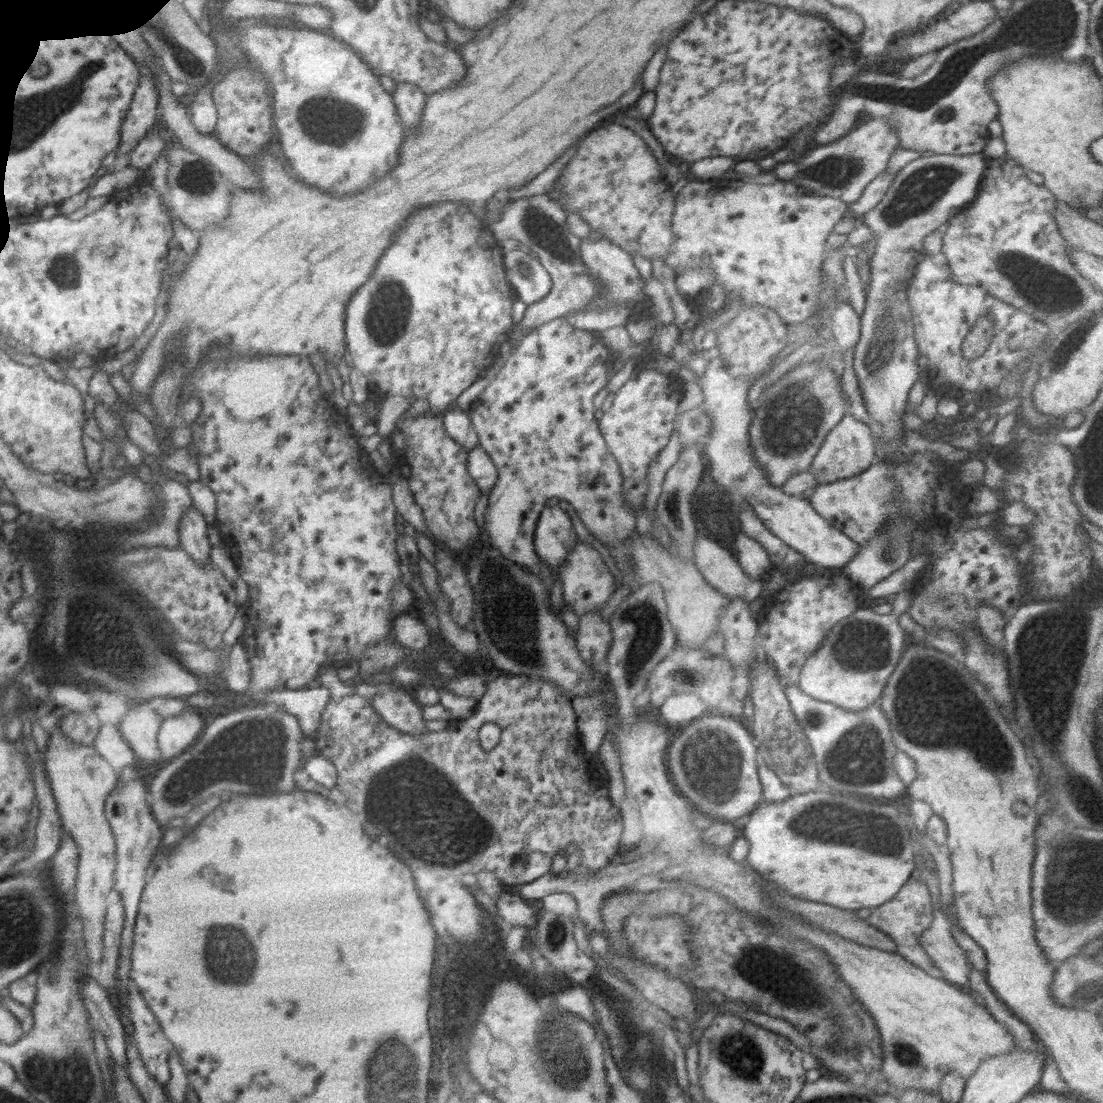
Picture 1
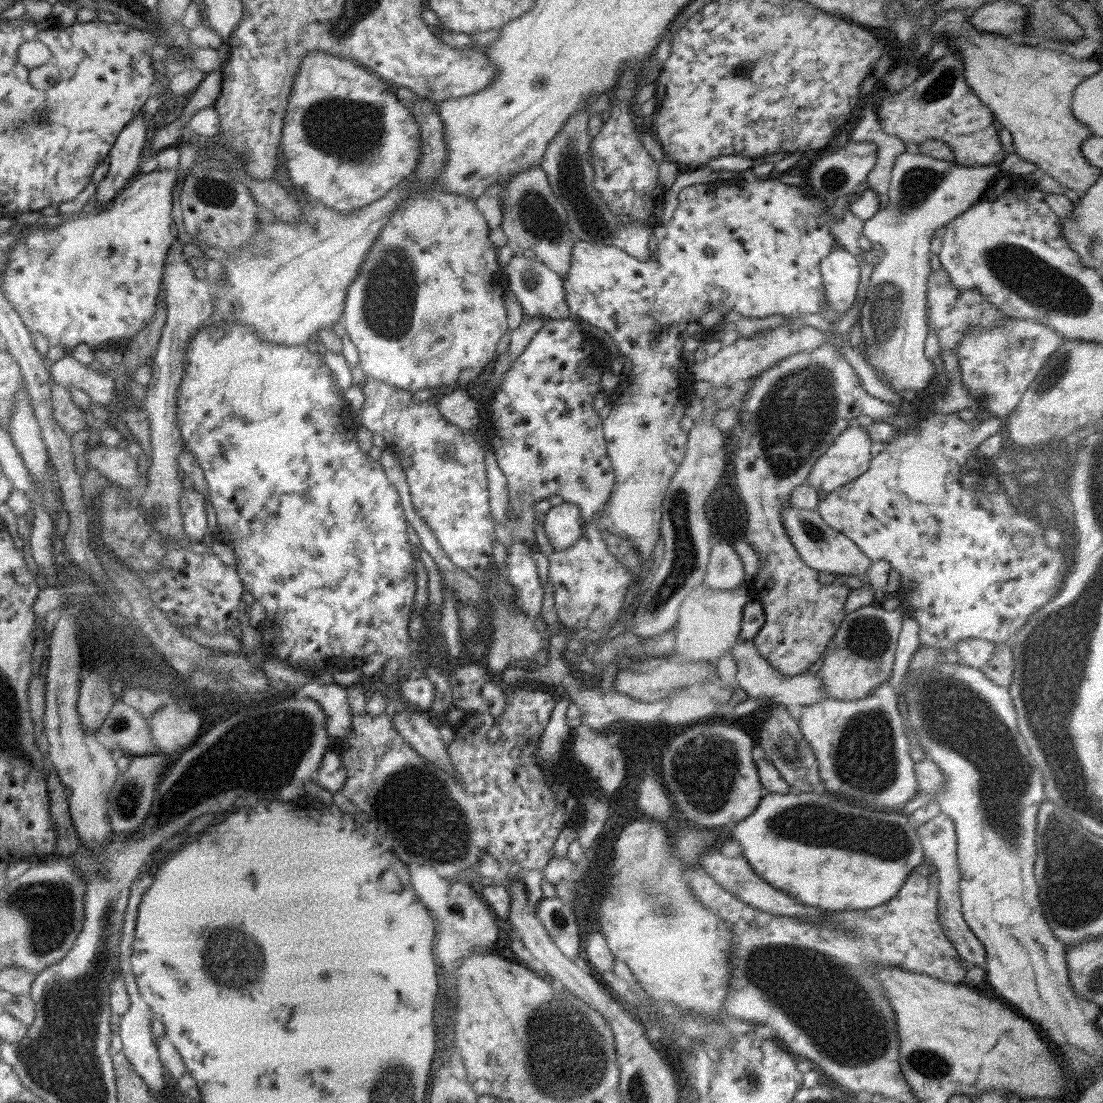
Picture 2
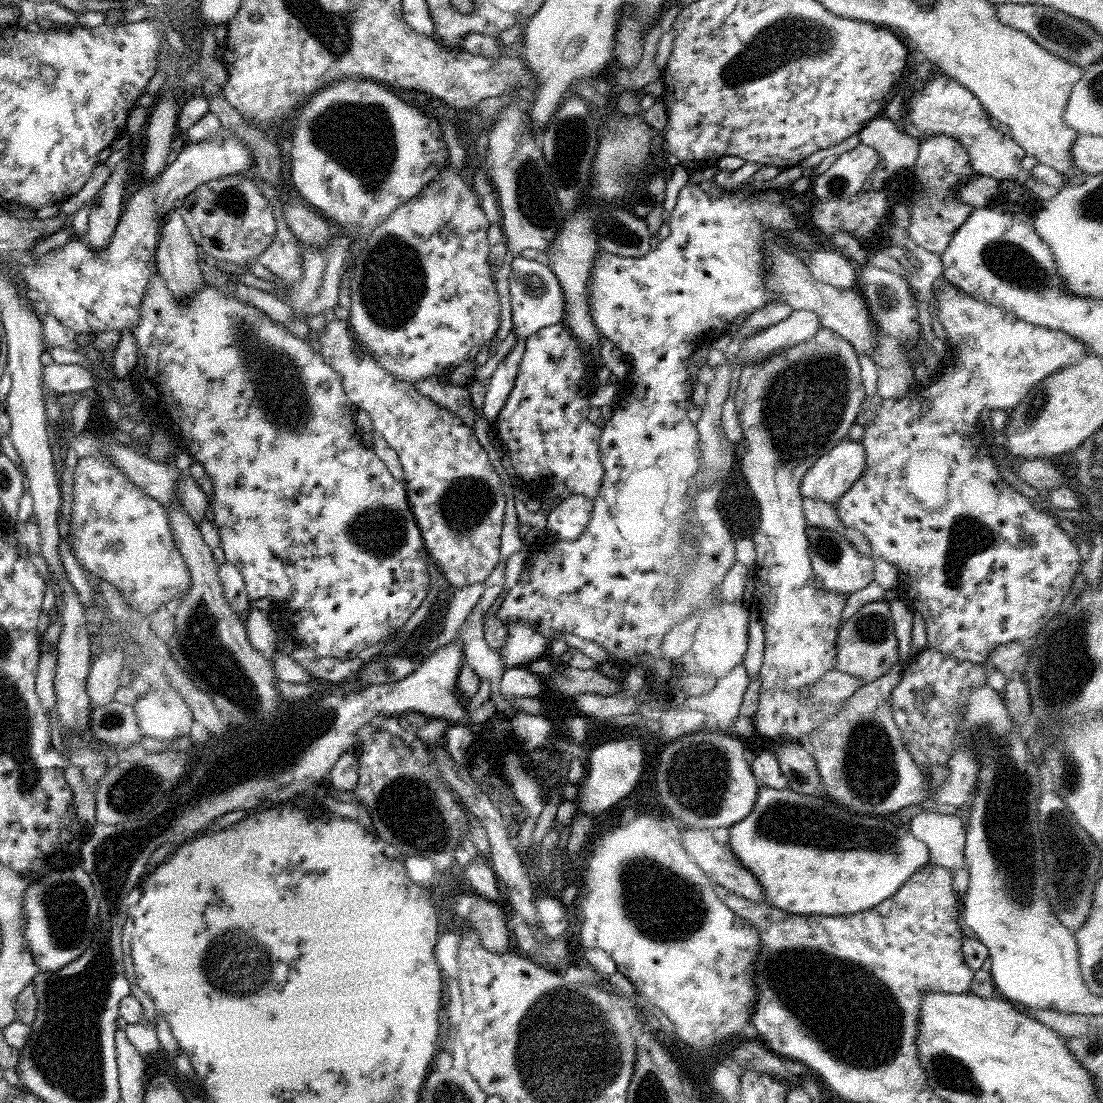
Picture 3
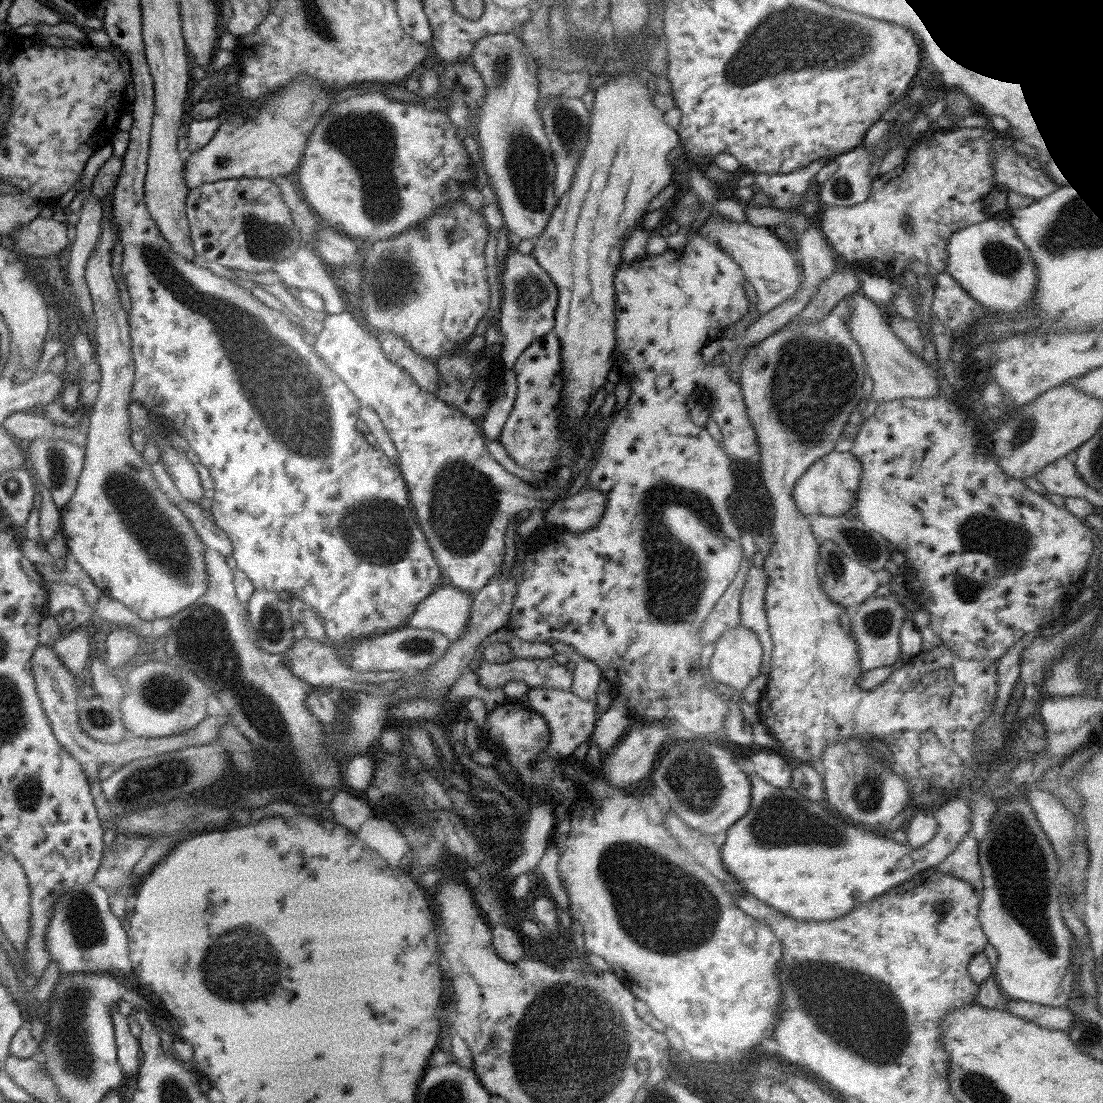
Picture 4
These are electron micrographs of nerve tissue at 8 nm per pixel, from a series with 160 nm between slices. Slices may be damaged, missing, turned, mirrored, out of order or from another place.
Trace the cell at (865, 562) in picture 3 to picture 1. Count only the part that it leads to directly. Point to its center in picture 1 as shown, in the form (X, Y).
(728, 455)

